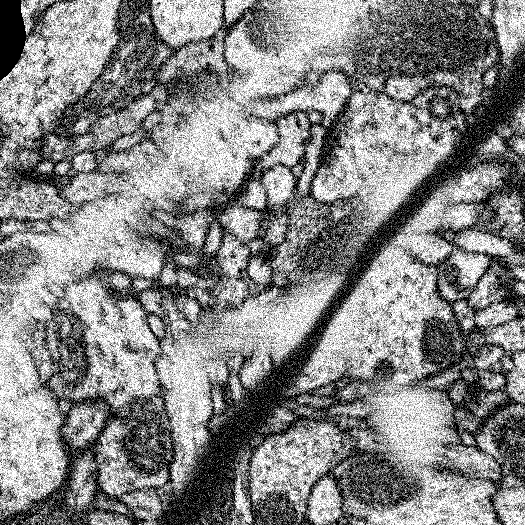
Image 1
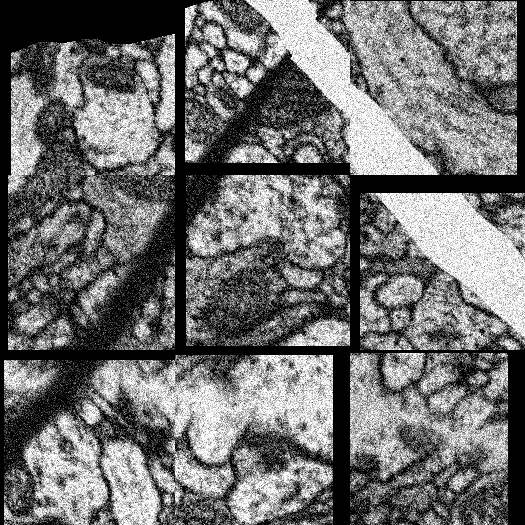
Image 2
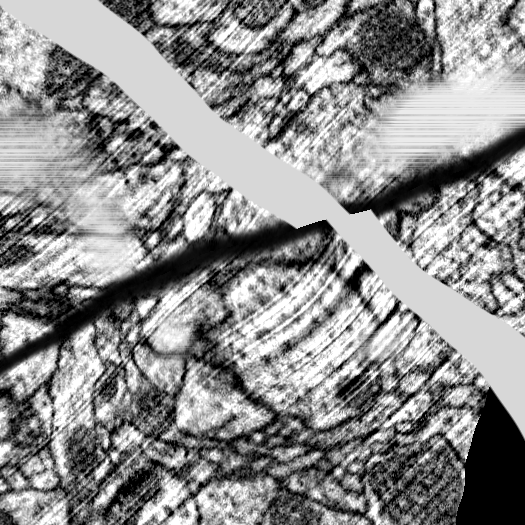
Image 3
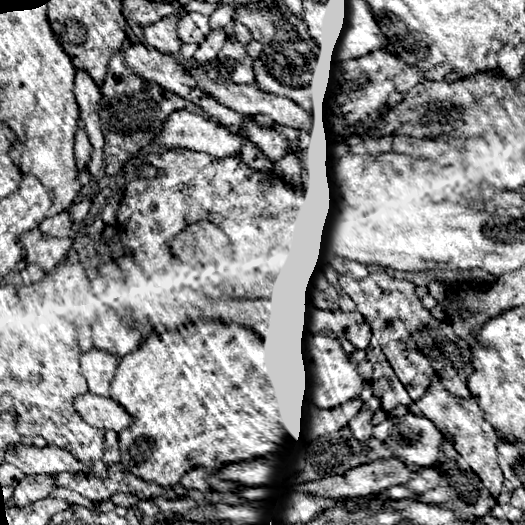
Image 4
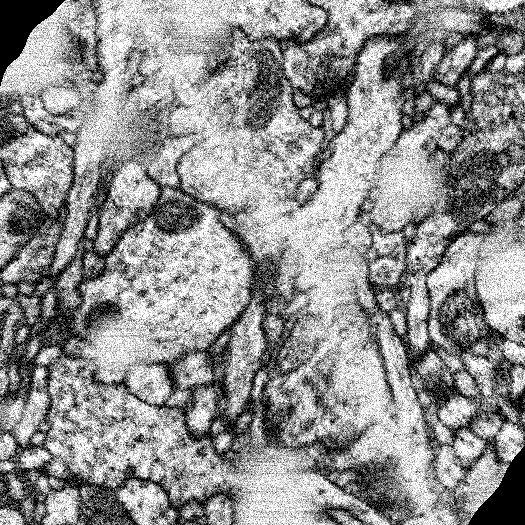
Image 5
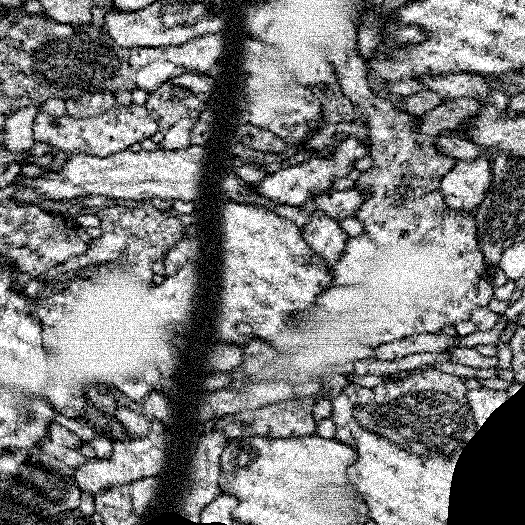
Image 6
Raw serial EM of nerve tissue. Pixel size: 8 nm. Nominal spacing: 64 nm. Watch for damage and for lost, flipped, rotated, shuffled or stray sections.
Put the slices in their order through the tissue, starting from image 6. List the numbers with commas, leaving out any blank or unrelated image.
6, 5, 4, 3, 2, 1

